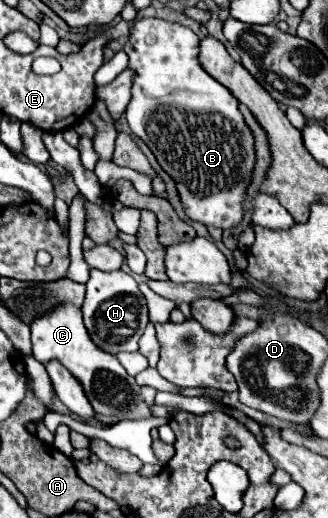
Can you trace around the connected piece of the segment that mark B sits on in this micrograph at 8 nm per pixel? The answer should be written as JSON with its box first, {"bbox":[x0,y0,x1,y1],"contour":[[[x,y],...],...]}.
{"bbox":[124,17,256,229],"contour":[[[142,17],[130,27],[124,53],[128,55],[128,67],[134,73],[132,99],[126,109],[128,125],[132,133],[150,147],[162,169],[176,181],[186,215],[206,227],[214,225],[220,229],[230,229],[238,225],[244,213],[242,201],[246,195],[246,185],[250,183],[250,173],[256,161],[254,139],[238,111],[238,101],[226,87],[202,69],[198,61],[200,39],[192,29],[180,23]]]}

